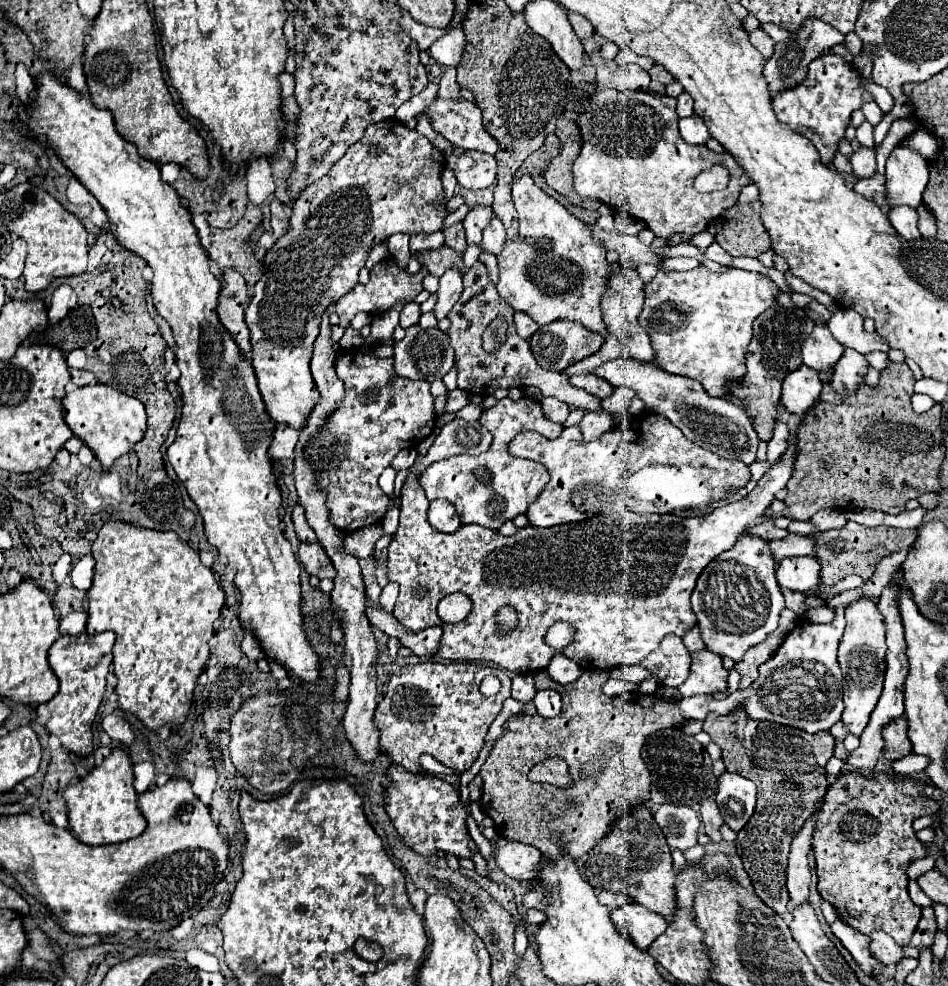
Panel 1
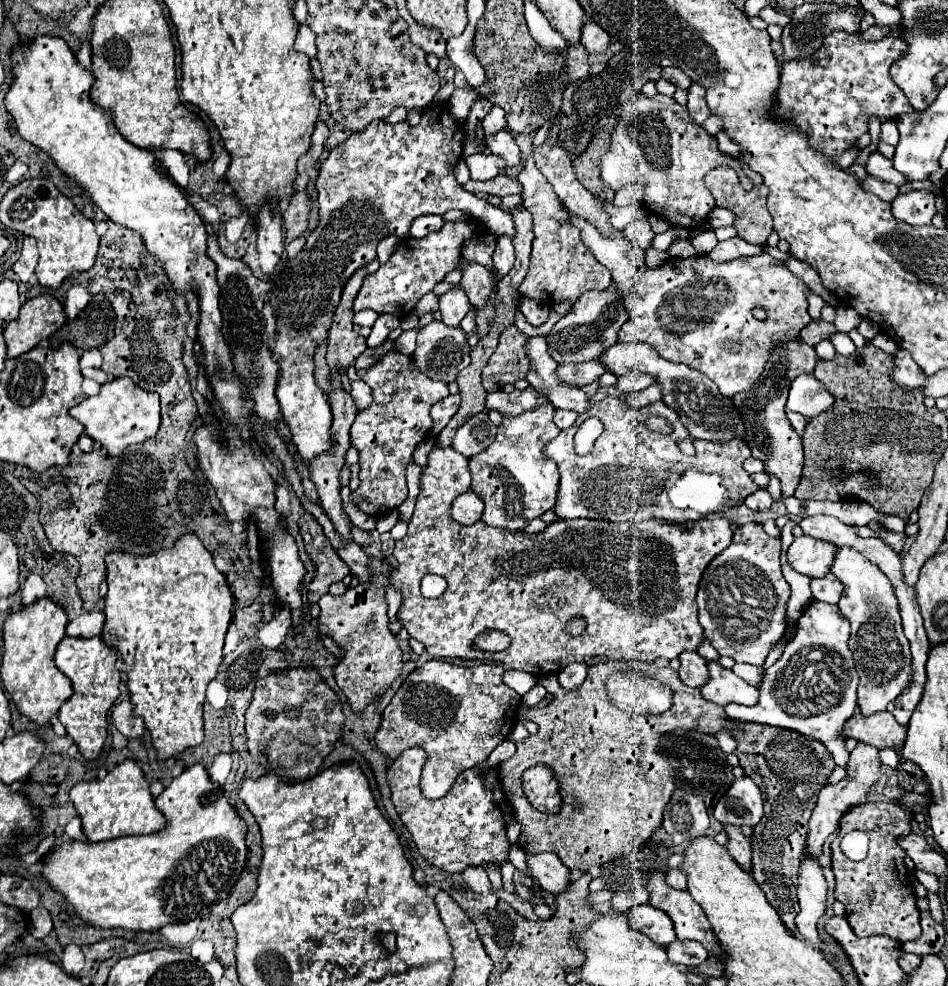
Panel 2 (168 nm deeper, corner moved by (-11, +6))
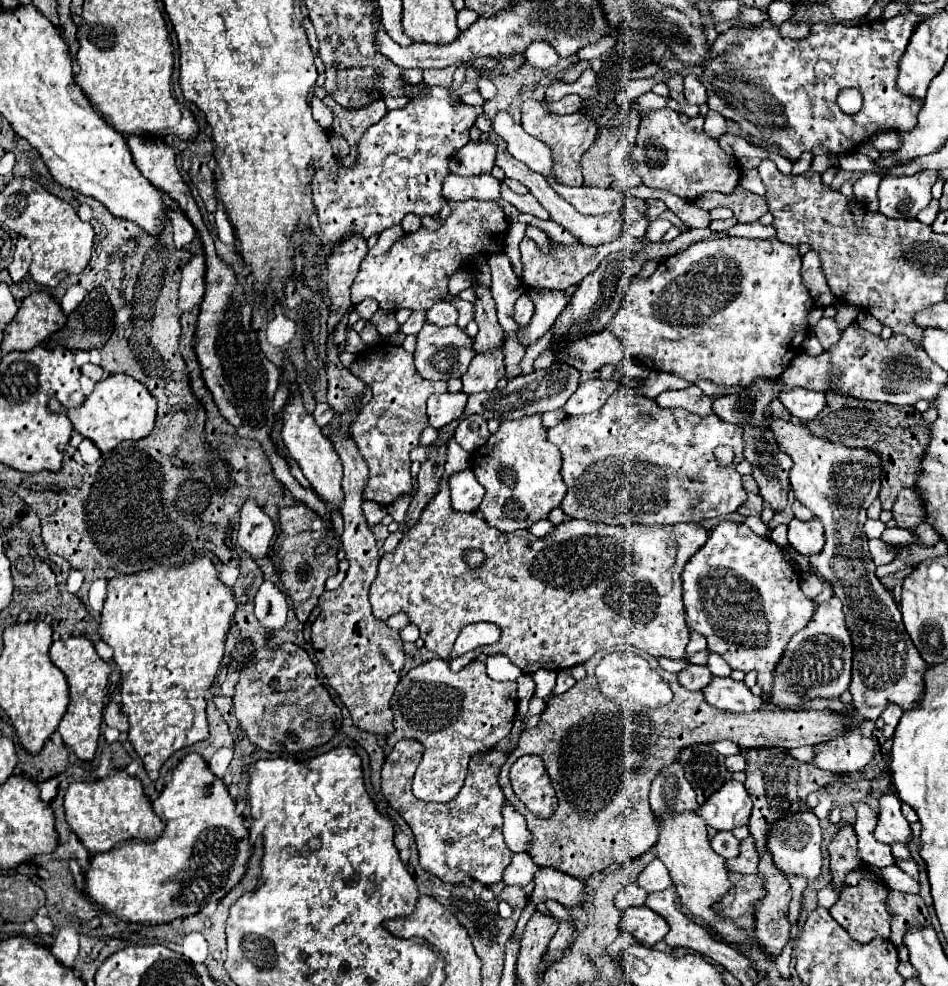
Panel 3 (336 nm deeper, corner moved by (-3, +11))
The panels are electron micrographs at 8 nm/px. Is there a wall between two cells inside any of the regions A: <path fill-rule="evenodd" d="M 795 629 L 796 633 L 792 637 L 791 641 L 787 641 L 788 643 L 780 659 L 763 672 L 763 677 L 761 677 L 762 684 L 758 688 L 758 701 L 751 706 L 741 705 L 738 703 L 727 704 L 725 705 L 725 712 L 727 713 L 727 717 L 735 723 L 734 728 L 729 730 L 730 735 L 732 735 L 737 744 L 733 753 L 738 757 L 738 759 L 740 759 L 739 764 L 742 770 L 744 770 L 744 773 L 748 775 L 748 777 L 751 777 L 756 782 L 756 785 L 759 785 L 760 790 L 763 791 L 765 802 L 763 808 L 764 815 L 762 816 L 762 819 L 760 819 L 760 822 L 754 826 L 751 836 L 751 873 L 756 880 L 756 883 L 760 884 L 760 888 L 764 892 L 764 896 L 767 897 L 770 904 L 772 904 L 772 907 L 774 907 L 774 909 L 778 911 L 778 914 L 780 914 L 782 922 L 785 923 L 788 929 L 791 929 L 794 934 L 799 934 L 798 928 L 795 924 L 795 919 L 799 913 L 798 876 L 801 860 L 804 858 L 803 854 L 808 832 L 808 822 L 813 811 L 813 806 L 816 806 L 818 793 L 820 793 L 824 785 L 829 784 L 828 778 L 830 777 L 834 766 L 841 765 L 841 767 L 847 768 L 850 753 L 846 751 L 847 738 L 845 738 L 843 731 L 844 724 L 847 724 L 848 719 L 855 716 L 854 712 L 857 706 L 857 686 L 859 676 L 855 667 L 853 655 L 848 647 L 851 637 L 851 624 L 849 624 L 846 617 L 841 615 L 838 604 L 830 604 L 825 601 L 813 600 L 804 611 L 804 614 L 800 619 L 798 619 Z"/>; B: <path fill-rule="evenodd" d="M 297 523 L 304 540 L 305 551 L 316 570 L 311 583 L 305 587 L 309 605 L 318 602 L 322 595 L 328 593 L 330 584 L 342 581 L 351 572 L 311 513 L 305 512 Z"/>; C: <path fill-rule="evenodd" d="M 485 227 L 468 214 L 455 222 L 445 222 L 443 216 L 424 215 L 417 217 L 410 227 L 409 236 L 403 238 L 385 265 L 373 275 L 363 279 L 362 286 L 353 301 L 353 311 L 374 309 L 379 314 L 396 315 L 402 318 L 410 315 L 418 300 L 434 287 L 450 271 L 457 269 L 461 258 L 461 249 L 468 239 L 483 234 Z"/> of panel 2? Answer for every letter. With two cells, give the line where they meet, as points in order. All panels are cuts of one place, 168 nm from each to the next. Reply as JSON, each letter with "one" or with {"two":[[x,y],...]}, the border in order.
{"A":{"two":[[735,723],[738,720],[759,722],[789,728],[811,736],[823,743],[836,765]]},"B":"one","C":{"two":[[445,222],[437,230],[429,232],[422,237],[409,236]]}}

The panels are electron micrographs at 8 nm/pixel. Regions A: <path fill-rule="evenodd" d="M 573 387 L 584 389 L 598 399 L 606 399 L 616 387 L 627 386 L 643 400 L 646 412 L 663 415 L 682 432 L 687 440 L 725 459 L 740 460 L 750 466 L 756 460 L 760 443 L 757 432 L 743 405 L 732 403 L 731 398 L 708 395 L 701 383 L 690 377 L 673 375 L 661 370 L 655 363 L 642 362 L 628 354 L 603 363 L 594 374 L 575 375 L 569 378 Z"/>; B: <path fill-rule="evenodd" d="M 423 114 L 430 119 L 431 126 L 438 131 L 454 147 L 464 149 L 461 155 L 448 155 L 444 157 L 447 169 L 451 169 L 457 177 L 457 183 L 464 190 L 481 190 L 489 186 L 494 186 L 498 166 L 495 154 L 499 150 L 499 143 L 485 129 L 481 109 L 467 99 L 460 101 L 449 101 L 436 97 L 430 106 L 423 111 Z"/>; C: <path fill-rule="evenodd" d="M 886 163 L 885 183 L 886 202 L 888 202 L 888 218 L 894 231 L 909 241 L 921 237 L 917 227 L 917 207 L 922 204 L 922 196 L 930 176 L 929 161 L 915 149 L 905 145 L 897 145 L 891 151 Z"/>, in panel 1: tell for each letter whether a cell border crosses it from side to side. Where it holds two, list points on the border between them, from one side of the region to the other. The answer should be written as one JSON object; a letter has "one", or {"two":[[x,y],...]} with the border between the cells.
{"A":{"two":[[593,374],[604,378],[614,387]]},"B":{"two":[[465,151],[474,149],[493,155]]},"C":{"two":[[889,209],[892,206],[905,204],[910,205],[915,210]]}}

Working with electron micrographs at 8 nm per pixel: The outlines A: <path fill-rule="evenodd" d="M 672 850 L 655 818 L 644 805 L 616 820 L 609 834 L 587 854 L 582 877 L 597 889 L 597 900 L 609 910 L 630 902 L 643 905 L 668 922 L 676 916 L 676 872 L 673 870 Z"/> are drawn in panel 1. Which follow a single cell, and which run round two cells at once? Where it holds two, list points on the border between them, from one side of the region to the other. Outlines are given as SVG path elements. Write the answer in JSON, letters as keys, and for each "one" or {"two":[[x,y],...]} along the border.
{"A":{"two":[[597,891],[605,889],[623,892],[632,901]]}}

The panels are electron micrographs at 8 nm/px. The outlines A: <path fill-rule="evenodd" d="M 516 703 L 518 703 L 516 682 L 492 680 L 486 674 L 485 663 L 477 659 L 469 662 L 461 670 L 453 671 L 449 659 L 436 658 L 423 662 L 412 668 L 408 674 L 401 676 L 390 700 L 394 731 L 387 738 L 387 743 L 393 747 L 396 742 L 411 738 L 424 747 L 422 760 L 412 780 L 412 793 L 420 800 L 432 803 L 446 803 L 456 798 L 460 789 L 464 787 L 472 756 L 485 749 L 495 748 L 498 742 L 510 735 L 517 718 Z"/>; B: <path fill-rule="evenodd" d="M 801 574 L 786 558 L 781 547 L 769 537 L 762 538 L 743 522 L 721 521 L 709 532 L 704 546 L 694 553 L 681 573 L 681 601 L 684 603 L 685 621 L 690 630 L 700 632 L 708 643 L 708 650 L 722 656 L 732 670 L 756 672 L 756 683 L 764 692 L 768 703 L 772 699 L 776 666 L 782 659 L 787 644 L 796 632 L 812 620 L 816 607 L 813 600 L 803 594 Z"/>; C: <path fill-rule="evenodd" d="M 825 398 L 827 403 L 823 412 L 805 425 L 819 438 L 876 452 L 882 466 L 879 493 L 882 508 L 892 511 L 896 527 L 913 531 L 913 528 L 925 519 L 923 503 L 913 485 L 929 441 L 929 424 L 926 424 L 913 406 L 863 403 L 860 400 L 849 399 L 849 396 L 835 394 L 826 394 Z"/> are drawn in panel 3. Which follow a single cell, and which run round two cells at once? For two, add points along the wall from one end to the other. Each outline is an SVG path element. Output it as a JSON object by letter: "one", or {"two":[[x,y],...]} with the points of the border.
{"A":"one","B":"one","C":{"two":[[912,487],[903,489],[895,497],[891,509]]}}

